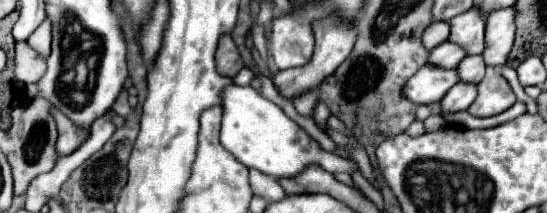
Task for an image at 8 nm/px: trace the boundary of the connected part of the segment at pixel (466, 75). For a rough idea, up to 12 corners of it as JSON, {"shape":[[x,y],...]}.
{"shape":[[482,55],[460,61],[460,81],[480,83],[486,63]]}

